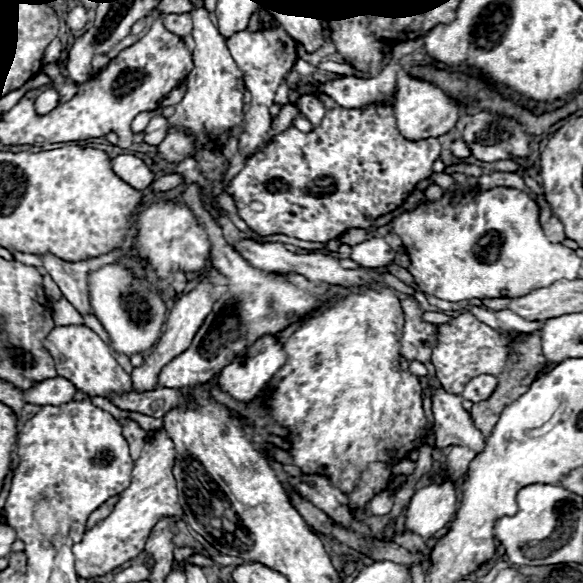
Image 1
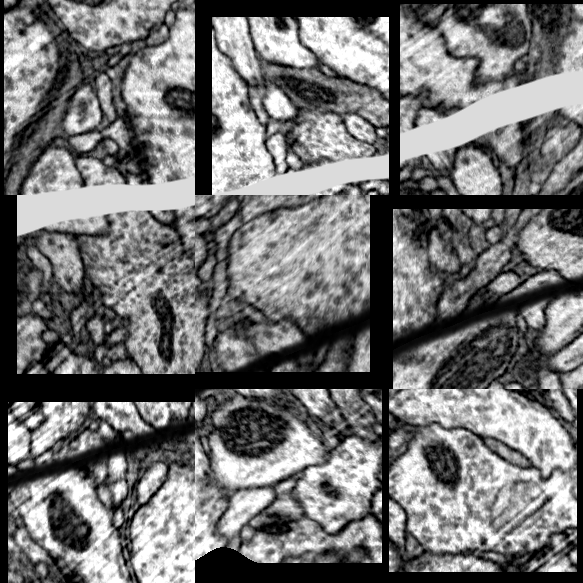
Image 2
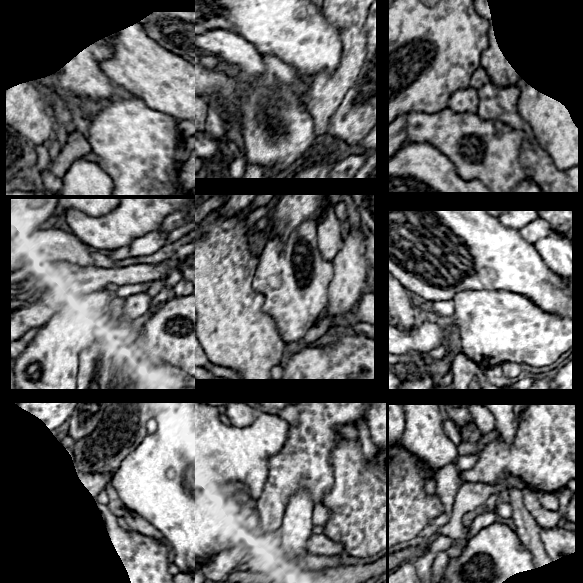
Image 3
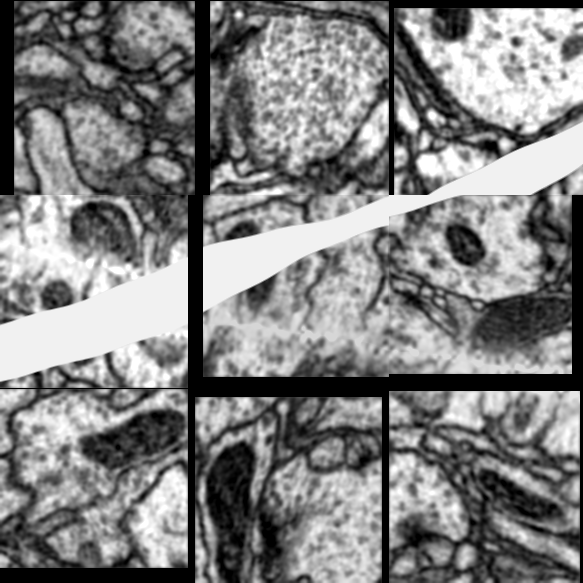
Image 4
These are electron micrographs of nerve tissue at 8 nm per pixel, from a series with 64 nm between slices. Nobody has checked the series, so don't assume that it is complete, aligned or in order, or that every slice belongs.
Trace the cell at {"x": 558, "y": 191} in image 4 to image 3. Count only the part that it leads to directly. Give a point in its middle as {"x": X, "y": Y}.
{"x": 186, "y": 581}

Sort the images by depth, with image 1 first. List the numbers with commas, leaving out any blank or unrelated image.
1, 2, 3, 4

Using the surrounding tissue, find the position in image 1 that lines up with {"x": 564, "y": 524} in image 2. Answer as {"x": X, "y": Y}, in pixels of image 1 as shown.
{"x": 29, "y": 558}

